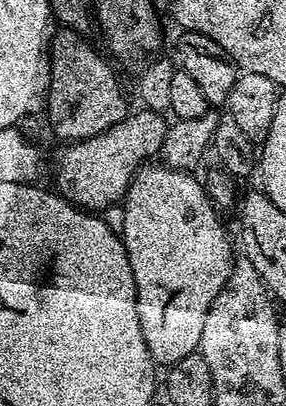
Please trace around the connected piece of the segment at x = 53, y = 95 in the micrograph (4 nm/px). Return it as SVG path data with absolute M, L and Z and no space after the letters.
M70 28L53 31L50 41L50 86L46 101L48 124L60 142L85 140L99 129L129 115L124 92L112 68L87 44L85 37Z

